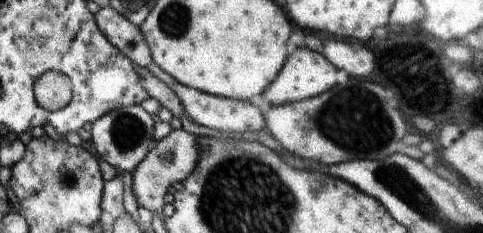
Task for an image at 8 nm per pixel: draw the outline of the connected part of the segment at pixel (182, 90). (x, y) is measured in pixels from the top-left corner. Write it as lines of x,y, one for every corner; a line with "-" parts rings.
157,65
151,67
151,73
155,77
159,77
159,80
161,79
161,82
163,81
171,89
175,97
181,101
180,105
185,109
187,117
201,126
221,131
221,133
225,133
225,131
233,133
255,133
265,128
265,119
263,119
262,112
253,103
250,103
250,101
235,101
186,87
173,79
173,77
169,77
167,73
163,73

